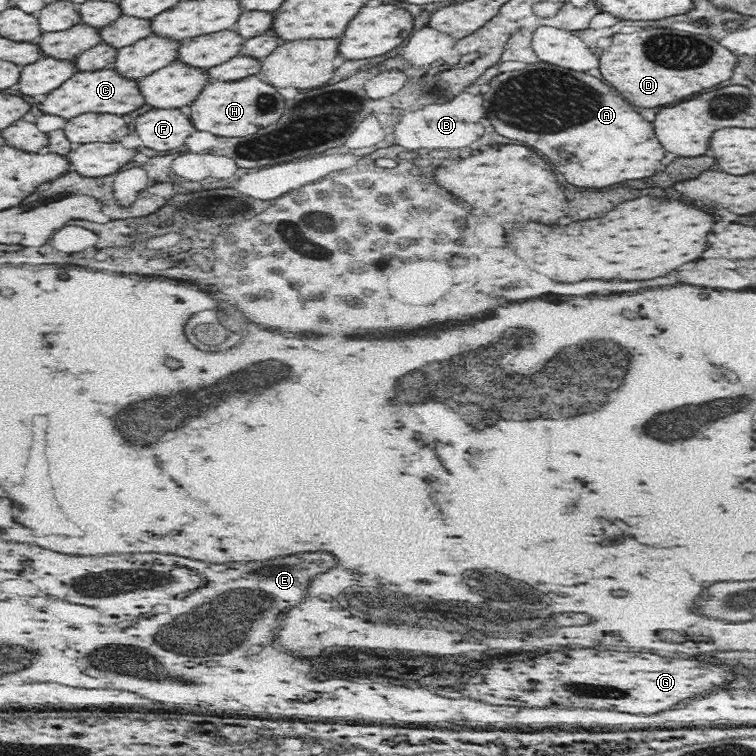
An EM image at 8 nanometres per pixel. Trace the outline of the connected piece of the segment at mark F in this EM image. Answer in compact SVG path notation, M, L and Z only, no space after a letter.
M151 109L137 116L131 127L144 146L158 152L179 150L186 138L196 131L180 109Z

